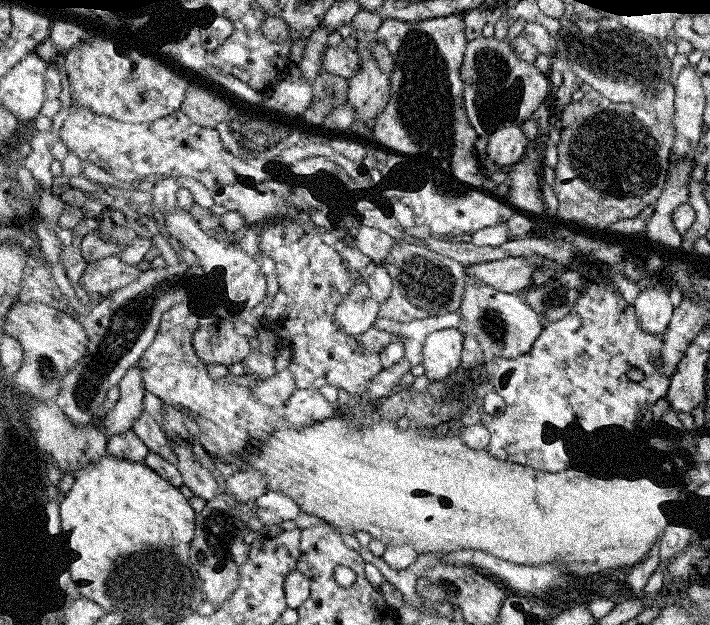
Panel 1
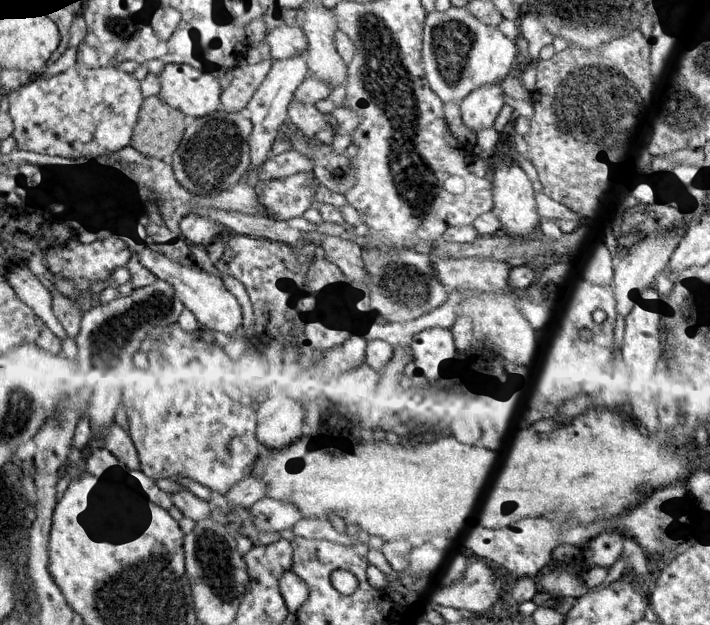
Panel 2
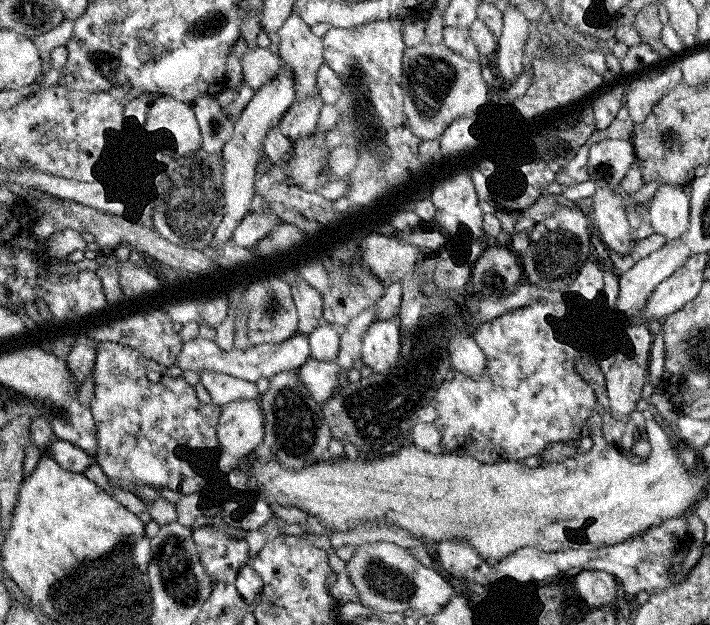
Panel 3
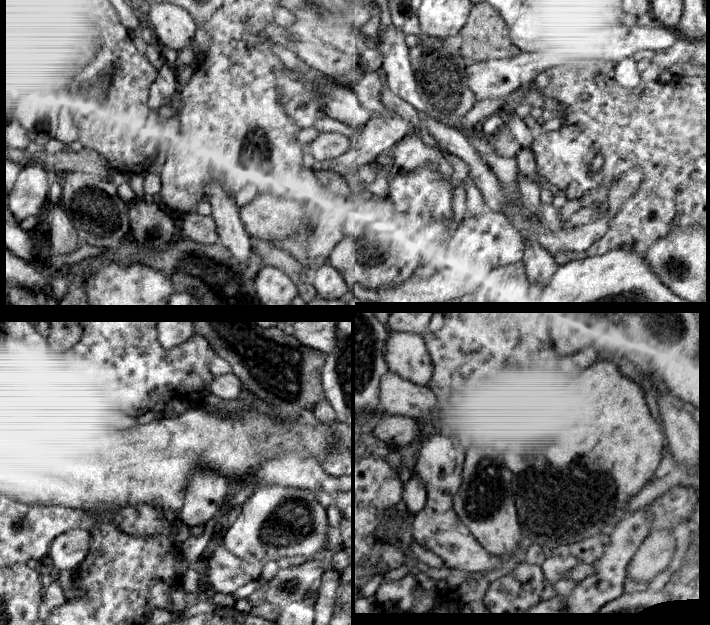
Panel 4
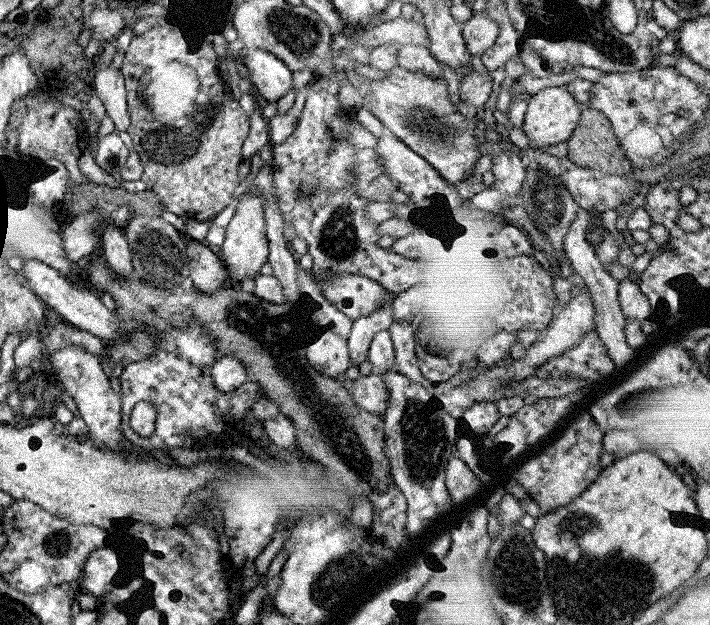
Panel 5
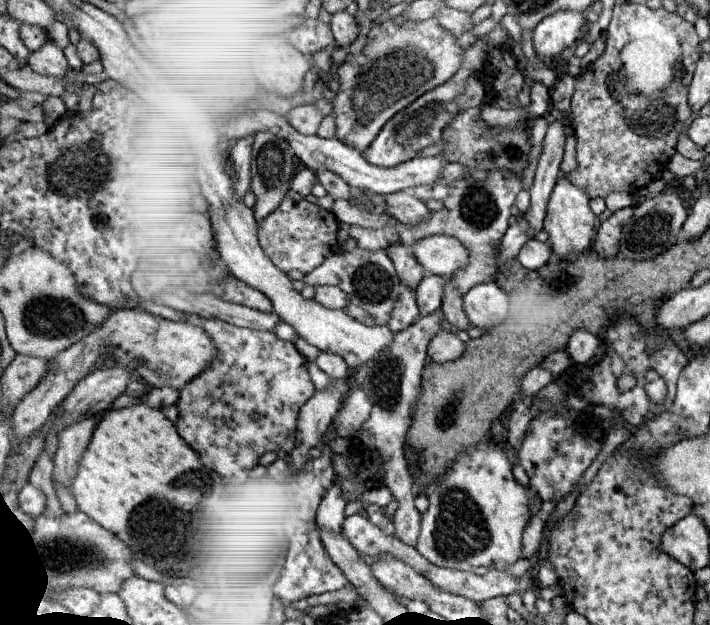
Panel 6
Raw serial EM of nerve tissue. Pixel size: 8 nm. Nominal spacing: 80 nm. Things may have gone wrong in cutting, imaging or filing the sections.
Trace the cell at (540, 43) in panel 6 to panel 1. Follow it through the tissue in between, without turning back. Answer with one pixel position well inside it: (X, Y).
(507, 144)

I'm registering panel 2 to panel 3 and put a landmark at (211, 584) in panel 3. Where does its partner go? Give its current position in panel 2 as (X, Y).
(251, 584)

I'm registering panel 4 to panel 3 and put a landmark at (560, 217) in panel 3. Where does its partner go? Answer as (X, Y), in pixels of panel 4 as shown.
(86, 173)

